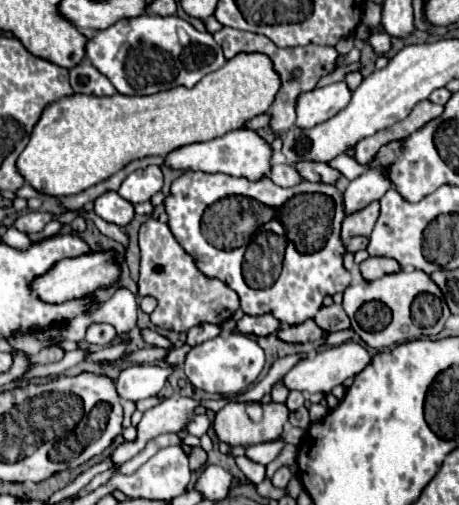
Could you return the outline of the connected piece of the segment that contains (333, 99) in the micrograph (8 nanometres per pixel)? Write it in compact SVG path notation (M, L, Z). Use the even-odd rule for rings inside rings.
M332 83L306 93L296 99L296 127L310 129L318 123L338 115L350 103L350 91L346 83Z

